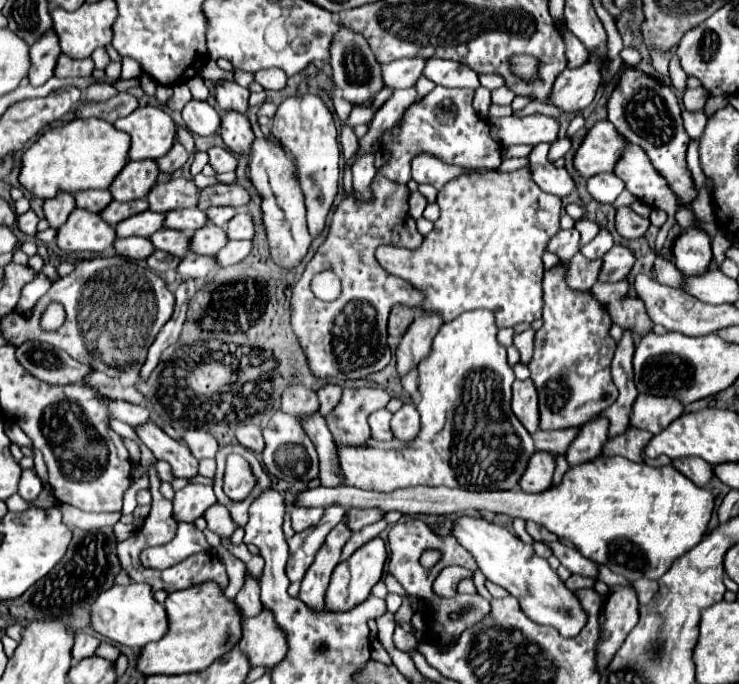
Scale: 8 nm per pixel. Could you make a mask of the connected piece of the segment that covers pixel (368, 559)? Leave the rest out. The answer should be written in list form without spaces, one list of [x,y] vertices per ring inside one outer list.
[[[380,538],[370,540],[368,544],[364,544],[362,548],[358,548],[348,560],[342,560],[334,568],[332,580],[330,580],[330,584],[326,588],[326,594],[324,594],[326,610],[328,612],[348,612],[354,606],[362,604],[370,596],[372,586],[380,580],[384,562],[386,562],[386,546],[384,546],[384,542]]]

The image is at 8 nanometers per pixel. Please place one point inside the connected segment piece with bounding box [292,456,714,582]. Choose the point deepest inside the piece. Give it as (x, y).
(635, 519)

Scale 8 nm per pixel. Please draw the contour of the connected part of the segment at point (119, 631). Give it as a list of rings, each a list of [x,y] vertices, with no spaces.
[[[134,582],[130,586],[116,584],[108,592],[102,592],[90,608],[90,624],[98,634],[108,638],[110,642],[128,648],[144,648],[148,642],[160,640],[168,628],[164,606],[154,600],[152,588],[148,584]]]

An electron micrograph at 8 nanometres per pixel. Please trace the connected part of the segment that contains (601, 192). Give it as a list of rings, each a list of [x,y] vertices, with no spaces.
[[[614,172],[596,174],[588,180],[588,192],[596,202],[608,204],[618,198],[618,194],[624,190],[624,182],[614,176]]]

